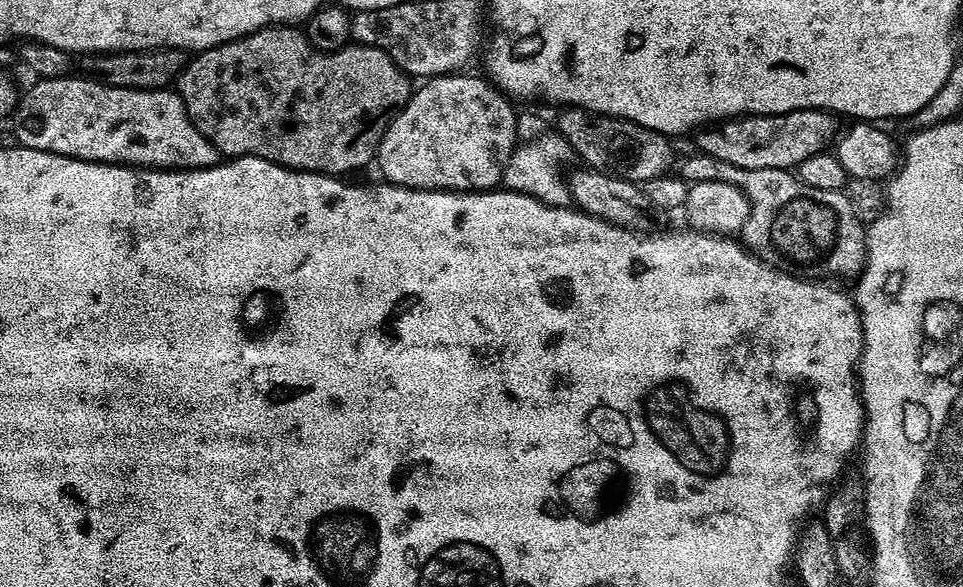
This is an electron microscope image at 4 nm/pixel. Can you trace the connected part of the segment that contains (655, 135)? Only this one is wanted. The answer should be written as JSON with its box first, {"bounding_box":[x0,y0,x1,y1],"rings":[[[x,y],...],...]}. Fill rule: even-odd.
{"bounding_box":[558,106,673,182],"rings":[[[575,106],[565,107],[561,112],[564,113],[560,116],[558,132],[571,142],[576,142],[580,136],[580,148],[588,159],[585,161],[592,162],[590,160],[596,156],[597,169],[633,182],[643,182],[673,171],[672,144],[668,141],[671,139],[665,133],[620,116],[603,116],[600,112],[585,112]]]}

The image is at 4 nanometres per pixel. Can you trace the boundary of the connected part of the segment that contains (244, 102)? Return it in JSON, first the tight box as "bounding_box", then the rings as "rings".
{"bounding_box":[178,26,414,174],"rings":[[[273,26],[262,28],[258,32],[252,32],[240,40],[231,40],[220,44],[216,48],[210,48],[199,53],[197,60],[192,60],[179,73],[178,95],[184,102],[184,111],[188,113],[188,119],[195,124],[199,132],[209,140],[221,154],[228,158],[237,156],[257,156],[263,160],[269,160],[275,164],[281,164],[283,168],[294,168],[297,172],[322,172],[325,174],[344,174],[340,172],[352,172],[355,168],[364,168],[368,163],[377,159],[380,144],[384,141],[386,130],[394,122],[394,118],[408,104],[412,97],[414,84],[411,79],[392,61],[391,55],[383,48],[370,48],[367,46],[349,46],[332,52],[319,52],[308,41],[304,32],[299,32],[296,26]]]}

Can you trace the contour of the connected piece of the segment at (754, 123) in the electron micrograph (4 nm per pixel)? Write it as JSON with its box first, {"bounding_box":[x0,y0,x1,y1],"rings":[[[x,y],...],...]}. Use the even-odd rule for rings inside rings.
{"bounding_box":[696,108,837,169],"rings":[[[799,108],[793,112],[783,112],[773,116],[738,116],[723,123],[716,122],[703,130],[697,131],[696,144],[701,153],[714,158],[722,158],[722,162],[730,162],[739,168],[787,168],[795,169],[806,158],[825,151],[837,139],[837,117],[822,108]]]}

